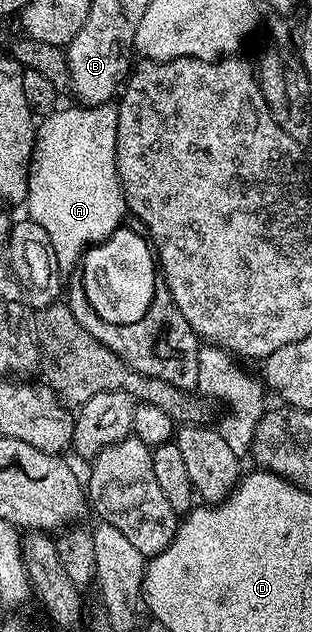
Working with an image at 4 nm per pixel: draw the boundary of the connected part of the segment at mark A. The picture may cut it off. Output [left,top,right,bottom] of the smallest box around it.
[28,103,127,272]

